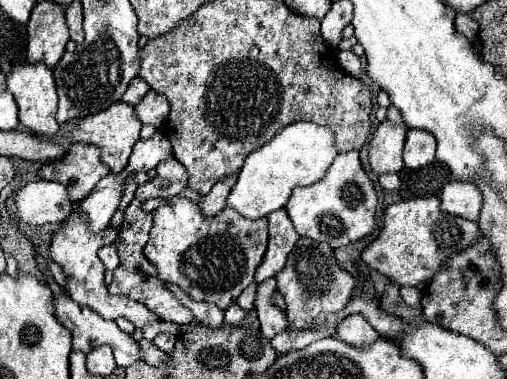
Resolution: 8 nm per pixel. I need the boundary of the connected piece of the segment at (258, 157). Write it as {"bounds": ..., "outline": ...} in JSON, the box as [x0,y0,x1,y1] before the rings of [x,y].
{"bounds":[228,122,336,218],"outline":[[[312,122],[290,124],[282,128],[282,134],[276,134],[272,142],[268,142],[260,150],[254,150],[246,158],[238,174],[238,182],[228,196],[228,206],[244,218],[264,218],[284,208],[296,186],[310,186],[322,180],[336,156],[336,136],[330,128],[314,126]]]}

